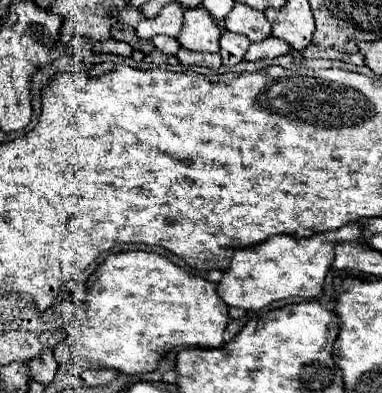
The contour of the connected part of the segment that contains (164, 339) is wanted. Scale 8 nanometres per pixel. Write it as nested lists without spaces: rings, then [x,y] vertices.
[[[122,251],[122,253],[114,253],[108,255],[104,259],[104,263],[90,275],[88,279],[88,287],[84,291],[84,299],[82,301],[64,301],[68,315],[72,315],[70,319],[70,327],[64,331],[66,333],[66,341],[68,341],[68,349],[72,355],[72,361],[78,363],[84,369],[114,369],[118,373],[126,373],[126,375],[134,375],[134,373],[152,373],[160,359],[172,351],[172,349],[184,349],[184,347],[220,347],[224,345],[224,329],[228,323],[228,307],[220,301],[218,293],[216,293],[216,283],[210,283],[178,265],[174,265],[170,259],[166,259],[164,255],[156,255],[156,253],[146,253],[146,251]]]

